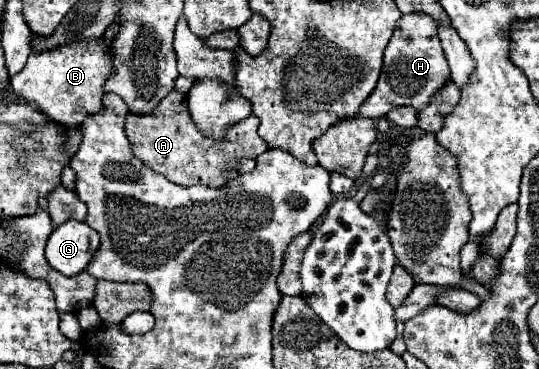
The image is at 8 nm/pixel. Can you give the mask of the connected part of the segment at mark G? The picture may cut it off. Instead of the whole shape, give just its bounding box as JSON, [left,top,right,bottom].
[46,219,100,275]

